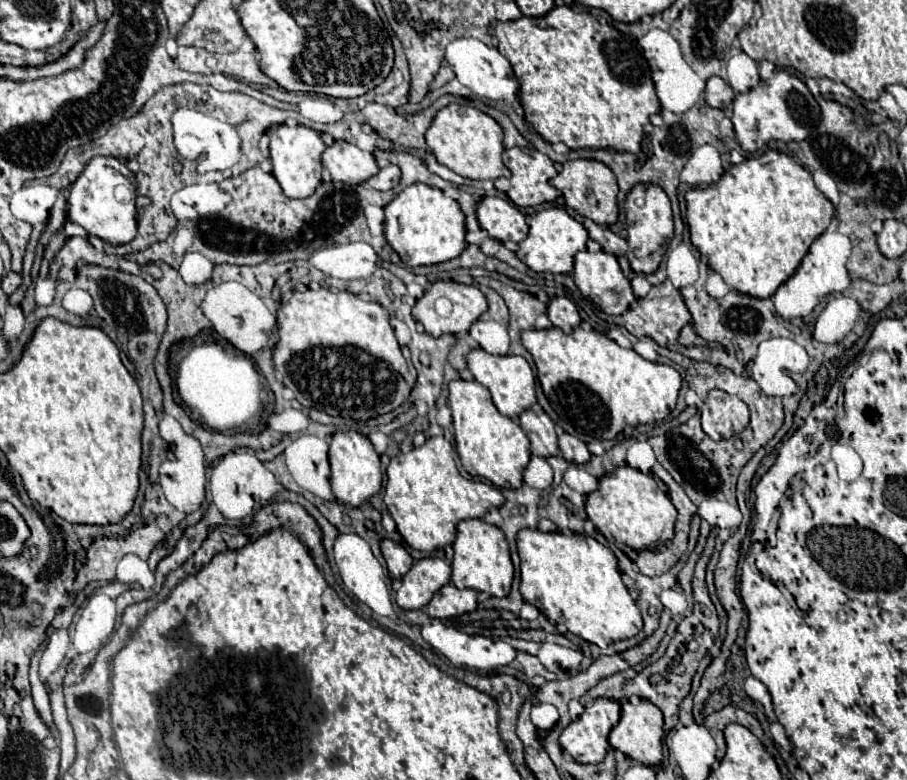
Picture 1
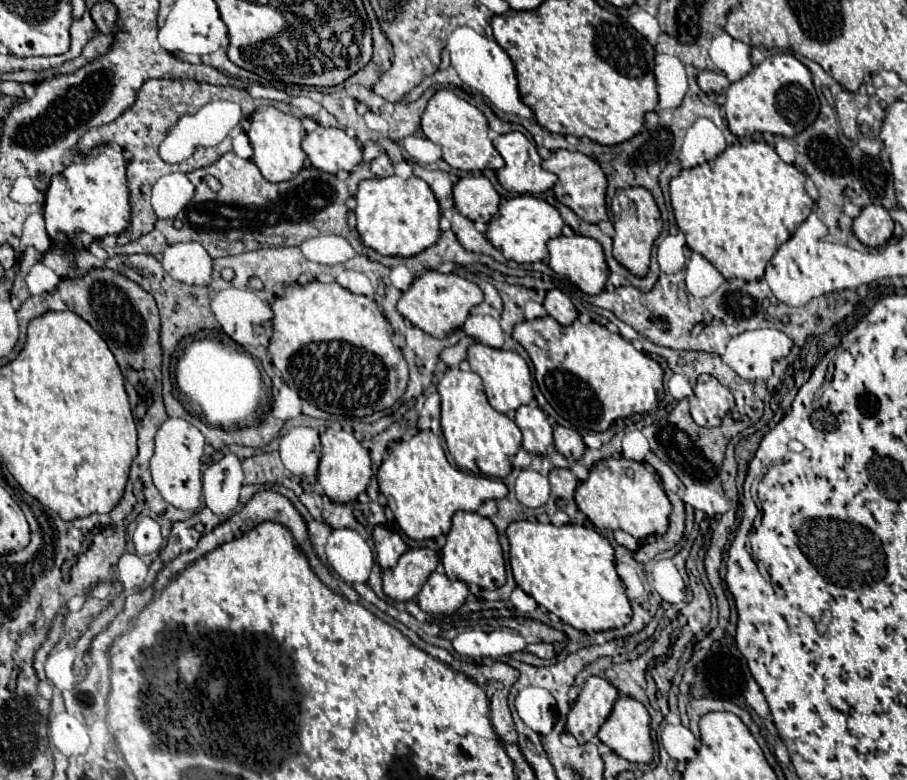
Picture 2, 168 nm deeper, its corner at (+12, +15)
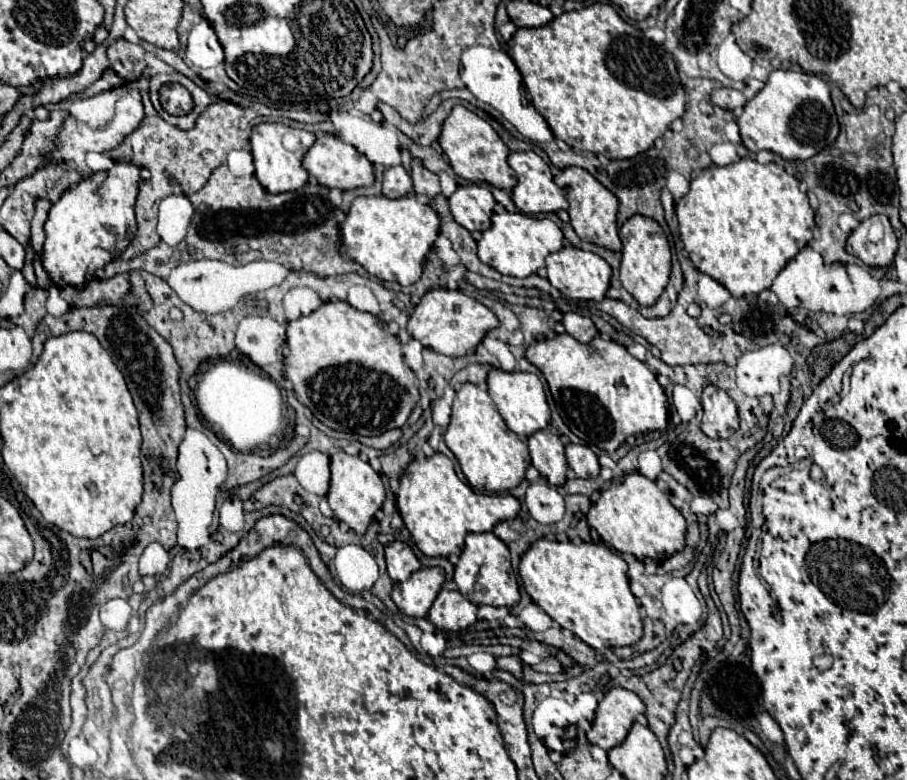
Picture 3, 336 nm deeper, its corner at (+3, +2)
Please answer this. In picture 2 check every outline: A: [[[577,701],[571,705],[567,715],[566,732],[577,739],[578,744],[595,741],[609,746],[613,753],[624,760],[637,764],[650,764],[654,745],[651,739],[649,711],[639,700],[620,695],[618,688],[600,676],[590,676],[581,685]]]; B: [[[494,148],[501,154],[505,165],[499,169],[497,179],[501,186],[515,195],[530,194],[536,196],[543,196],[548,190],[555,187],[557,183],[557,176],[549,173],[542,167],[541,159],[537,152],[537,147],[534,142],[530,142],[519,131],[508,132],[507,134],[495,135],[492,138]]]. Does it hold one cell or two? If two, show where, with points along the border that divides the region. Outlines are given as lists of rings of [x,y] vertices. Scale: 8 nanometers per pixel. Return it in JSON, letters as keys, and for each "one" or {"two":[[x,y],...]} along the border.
{"A":{"two":[[620,695],[614,702],[610,714],[598,729],[595,736],[596,739]]},"B":"one"}

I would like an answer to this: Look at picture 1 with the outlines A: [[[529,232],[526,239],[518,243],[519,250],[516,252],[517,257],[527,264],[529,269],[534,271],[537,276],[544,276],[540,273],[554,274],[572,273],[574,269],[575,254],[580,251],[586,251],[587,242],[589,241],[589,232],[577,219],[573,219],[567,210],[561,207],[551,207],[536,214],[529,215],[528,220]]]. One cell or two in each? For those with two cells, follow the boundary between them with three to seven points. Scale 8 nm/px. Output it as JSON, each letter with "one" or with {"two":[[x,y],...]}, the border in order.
{"A":"one"}

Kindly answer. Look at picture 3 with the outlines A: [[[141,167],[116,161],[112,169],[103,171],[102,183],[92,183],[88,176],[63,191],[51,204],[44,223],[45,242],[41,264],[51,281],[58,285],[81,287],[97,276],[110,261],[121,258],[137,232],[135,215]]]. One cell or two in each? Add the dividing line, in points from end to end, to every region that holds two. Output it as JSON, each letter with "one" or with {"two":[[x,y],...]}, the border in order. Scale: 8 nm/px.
{"A":"one"}

